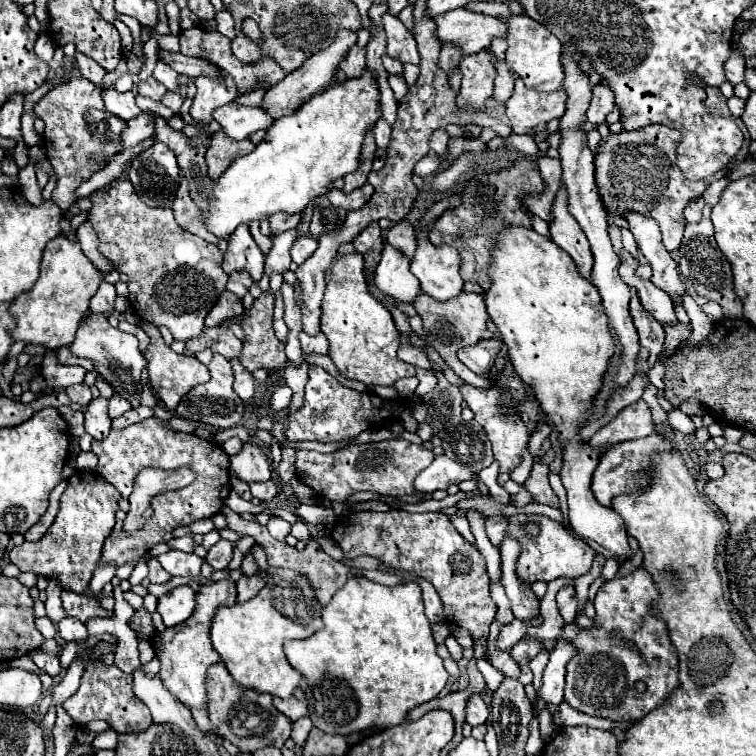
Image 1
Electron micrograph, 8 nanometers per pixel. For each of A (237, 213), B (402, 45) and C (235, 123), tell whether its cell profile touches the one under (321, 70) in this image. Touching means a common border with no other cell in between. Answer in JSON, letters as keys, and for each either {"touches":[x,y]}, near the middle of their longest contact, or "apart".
{"A":{"touches":[304,102]},"B":"apart","C":{"touches":[266,112]}}

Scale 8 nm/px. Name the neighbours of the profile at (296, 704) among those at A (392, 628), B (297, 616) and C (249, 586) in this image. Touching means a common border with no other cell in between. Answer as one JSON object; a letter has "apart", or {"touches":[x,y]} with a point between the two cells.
{"A":{"touches":[307,703]},"B":{"touches":[286,698]},"C":"apart"}

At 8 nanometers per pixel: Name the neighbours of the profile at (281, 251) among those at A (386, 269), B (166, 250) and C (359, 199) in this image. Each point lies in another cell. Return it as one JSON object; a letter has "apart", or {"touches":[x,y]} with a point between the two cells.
{"A":"apart","B":"apart","C":"apart"}

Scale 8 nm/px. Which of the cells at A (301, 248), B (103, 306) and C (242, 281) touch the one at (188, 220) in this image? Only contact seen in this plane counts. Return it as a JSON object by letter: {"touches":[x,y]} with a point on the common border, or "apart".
{"A":"apart","B":"apart","C":"apart"}

